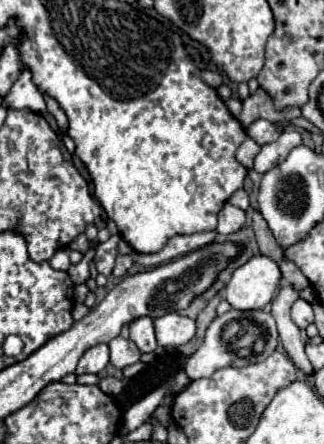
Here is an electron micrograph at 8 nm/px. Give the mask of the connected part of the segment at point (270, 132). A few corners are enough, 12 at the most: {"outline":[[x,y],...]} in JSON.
{"outline":[[256,119],[248,129],[258,145],[272,143],[280,137],[274,123]]}

